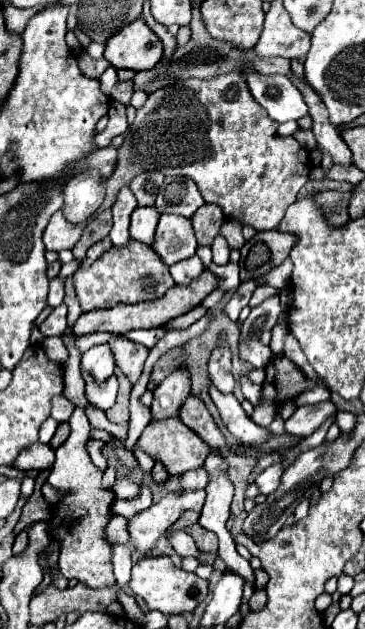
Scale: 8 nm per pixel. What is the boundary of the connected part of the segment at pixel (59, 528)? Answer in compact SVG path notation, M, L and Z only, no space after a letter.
M76 407L68 421L70 426L69 438L57 448L55 466L51 468L51 474L47 482L53 488L61 488L67 492L67 496L61 500L61 504L55 506L53 518L49 522L51 536L59 542L61 554L59 554L59 570L65 578L75 578L79 582L85 582L91 588L105 588L115 584L113 568L111 568L111 544L105 536L105 526L111 516L111 502L115 500L113 490L105 490L101 486L103 472L91 462L87 452L87 440L91 438L89 420L83 409Z

